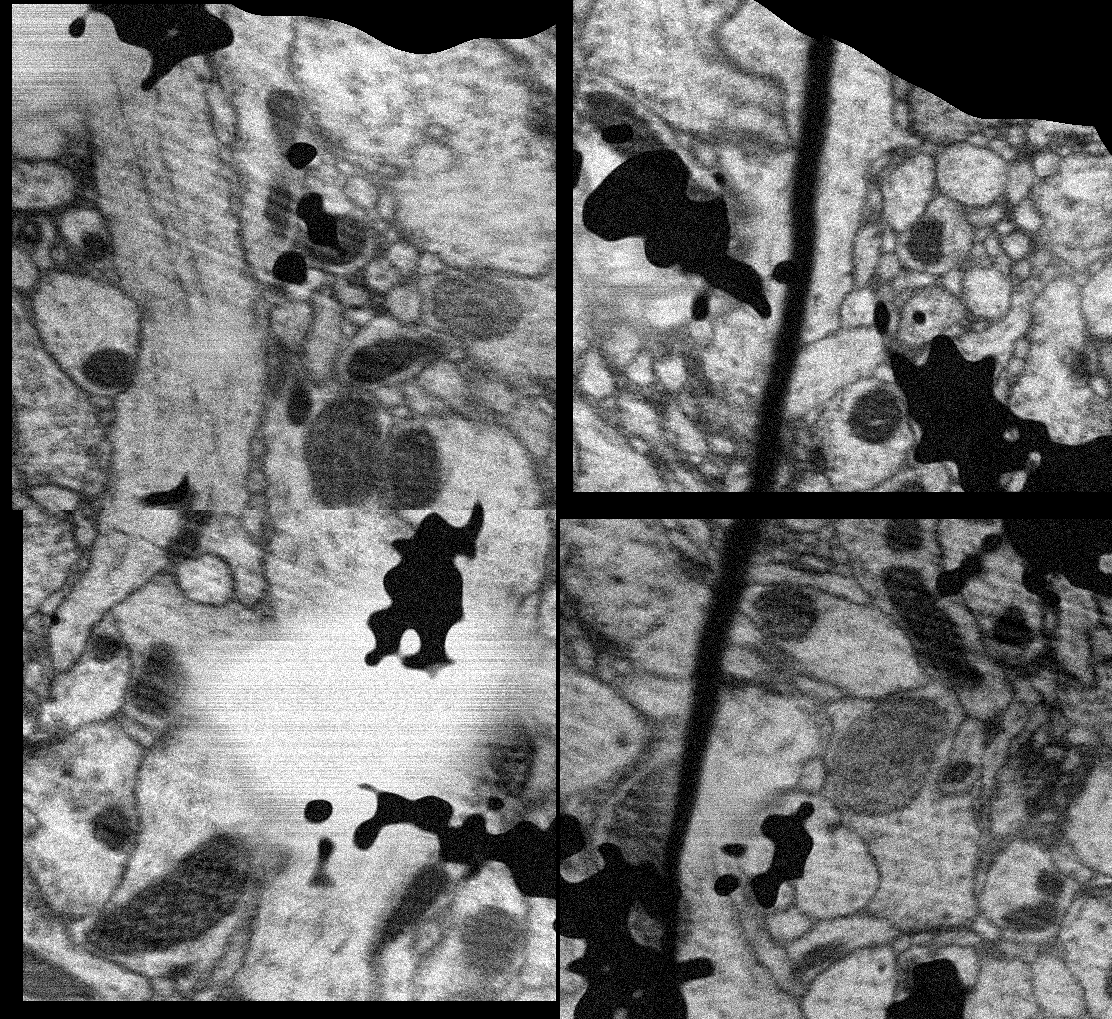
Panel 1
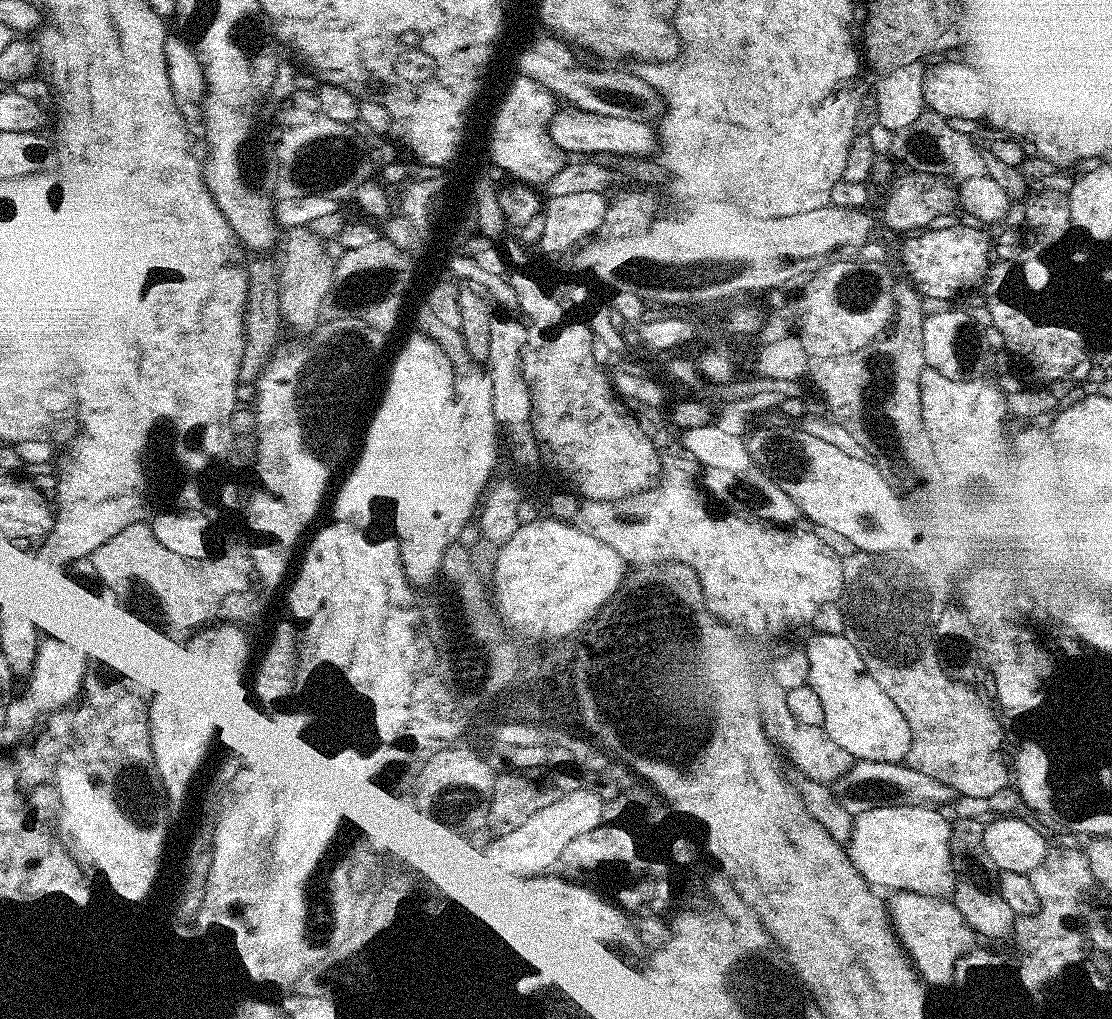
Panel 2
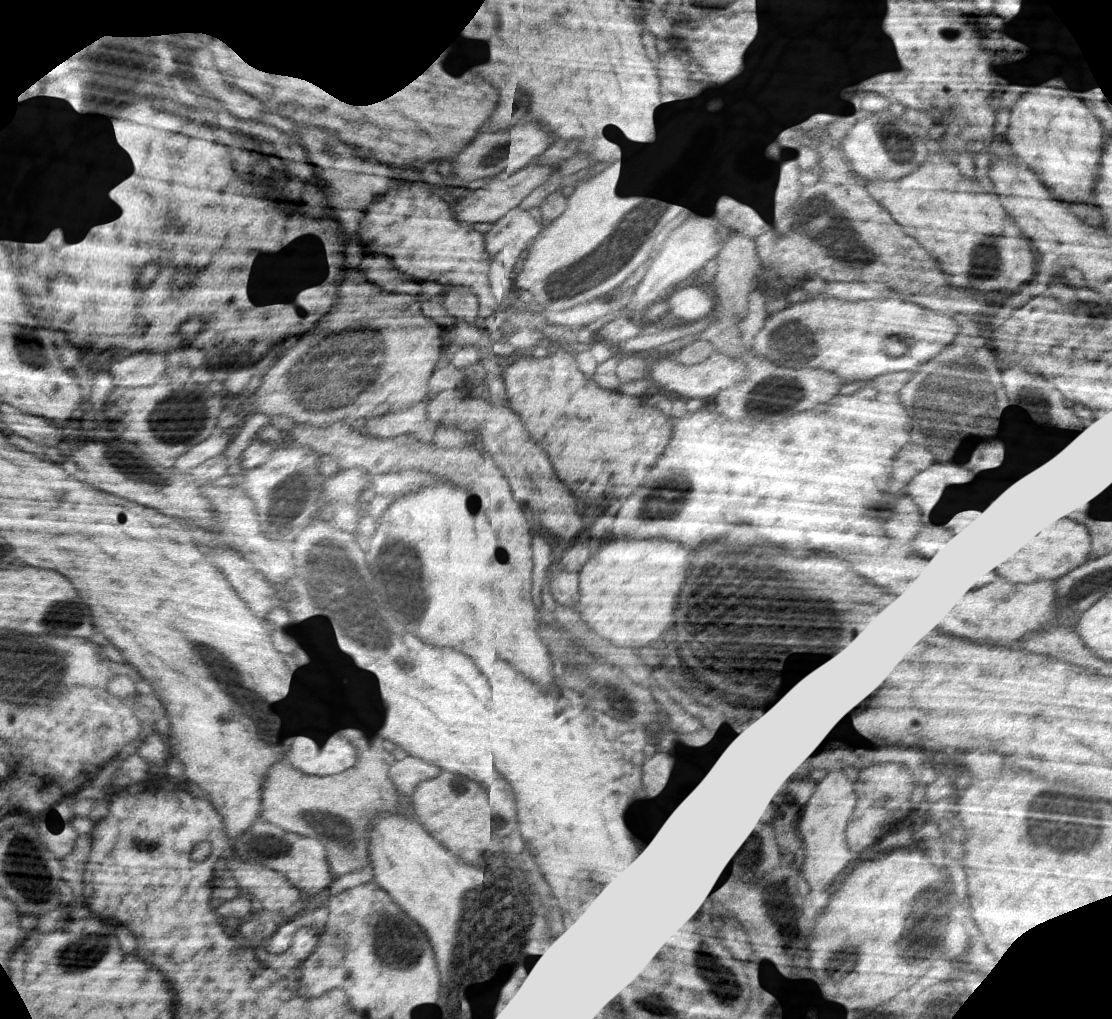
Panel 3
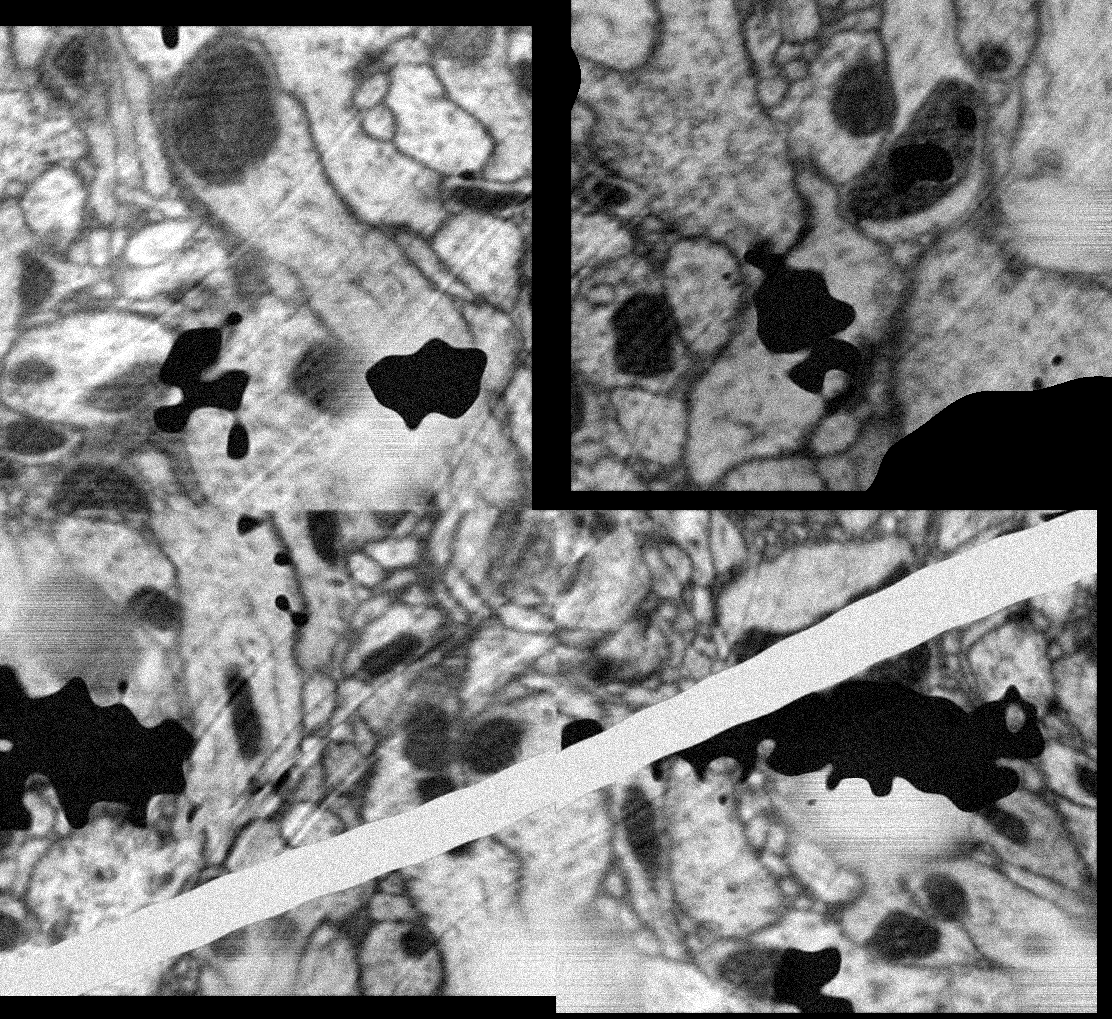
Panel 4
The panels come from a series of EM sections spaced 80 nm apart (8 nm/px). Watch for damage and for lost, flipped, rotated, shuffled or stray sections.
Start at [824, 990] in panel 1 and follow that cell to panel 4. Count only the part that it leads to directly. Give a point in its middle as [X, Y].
[486, 252]

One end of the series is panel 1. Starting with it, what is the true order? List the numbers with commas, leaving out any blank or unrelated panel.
1, 2, 3, 4

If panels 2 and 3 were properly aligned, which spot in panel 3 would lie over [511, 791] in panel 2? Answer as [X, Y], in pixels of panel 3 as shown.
[777, 819]

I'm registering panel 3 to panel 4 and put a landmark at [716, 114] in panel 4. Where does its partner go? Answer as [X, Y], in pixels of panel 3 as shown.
[255, 1017]

